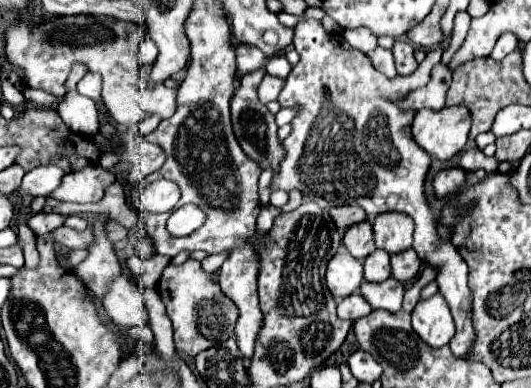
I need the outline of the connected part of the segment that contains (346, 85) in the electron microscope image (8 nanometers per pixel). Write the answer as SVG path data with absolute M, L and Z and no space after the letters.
M299 20L293 46L301 60L292 68L277 100L281 107L295 108L297 116L291 122L291 134L283 140L285 158L279 162L269 190L281 188L289 192L297 188L323 210L345 204L361 206L367 218L375 218L387 210L409 214L415 220L413 248L425 264L439 268L439 292L445 296L455 320L457 332L449 342L451 352L457 358L467 358L477 340L471 316L473 292L467 280L469 268L453 244L439 242L423 190L431 156L413 140L411 124L415 110L399 108L399 100L431 80L431 68L439 64L443 46L427 52L411 76L395 78L383 76L371 60L351 48L341 34L327 34L319 20Z

